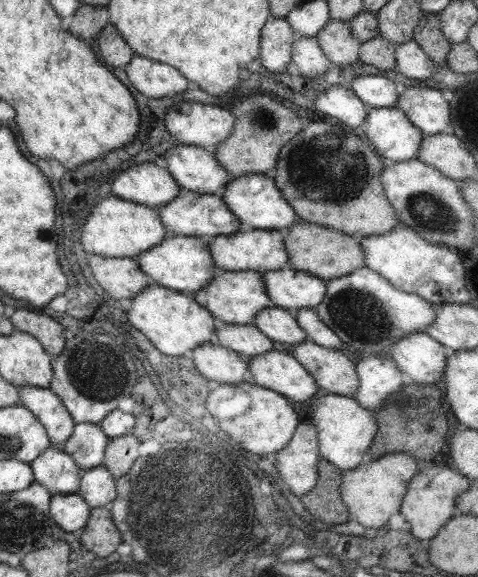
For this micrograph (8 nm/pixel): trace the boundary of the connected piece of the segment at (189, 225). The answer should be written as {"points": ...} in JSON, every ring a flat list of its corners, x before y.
{"points":[[180,190,179,195,165,205,153,208,161,220,161,224,167,230,167,236,190,236,210,239,219,235,233,234,243,227,231,210,223,204,218,195,201,194,191,191]]}

